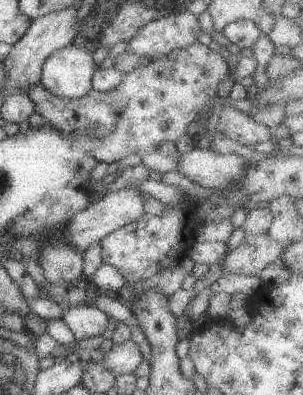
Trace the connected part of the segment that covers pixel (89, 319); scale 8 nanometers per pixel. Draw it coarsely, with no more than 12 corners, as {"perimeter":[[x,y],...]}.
{"perimeter":[[96,306],[62,317],[77,341],[105,335],[109,318]]}

